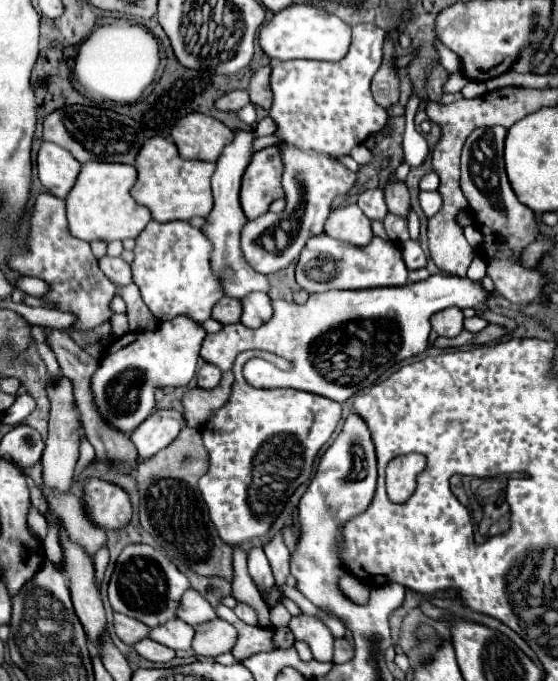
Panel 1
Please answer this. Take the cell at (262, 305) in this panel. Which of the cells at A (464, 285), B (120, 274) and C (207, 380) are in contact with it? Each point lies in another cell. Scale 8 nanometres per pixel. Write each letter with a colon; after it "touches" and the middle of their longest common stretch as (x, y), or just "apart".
A: touches (263, 322)
B: apart
C: apart

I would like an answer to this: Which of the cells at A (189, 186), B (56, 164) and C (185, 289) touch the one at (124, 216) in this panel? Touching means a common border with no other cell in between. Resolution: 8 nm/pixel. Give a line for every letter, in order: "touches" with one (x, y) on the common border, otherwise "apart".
A: touches (134, 199)
B: touches (74, 182)
C: touches (142, 229)

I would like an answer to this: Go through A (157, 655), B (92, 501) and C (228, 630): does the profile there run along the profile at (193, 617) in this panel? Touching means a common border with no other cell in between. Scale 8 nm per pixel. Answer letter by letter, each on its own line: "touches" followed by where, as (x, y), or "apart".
A: apart
B: apart
C: touches (206, 621)

